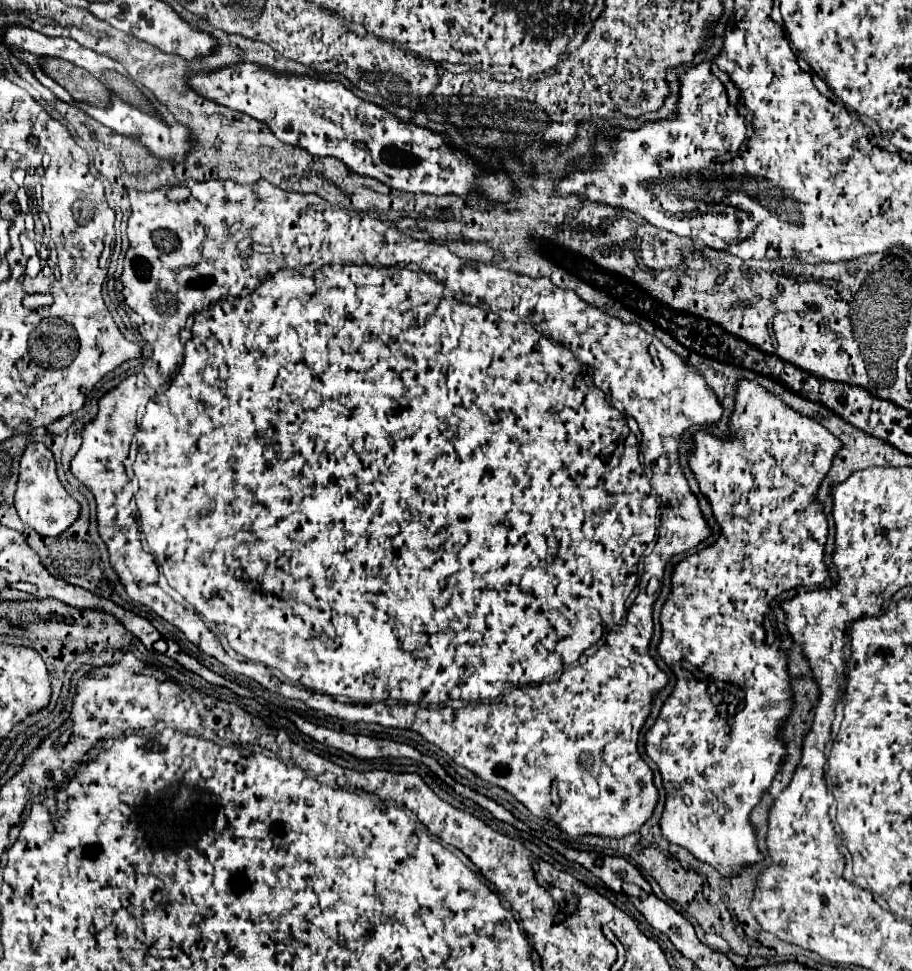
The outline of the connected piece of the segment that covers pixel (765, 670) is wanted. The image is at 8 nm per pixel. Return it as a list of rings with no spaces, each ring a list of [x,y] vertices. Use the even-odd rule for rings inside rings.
[[[740,380],[736,386],[736,408],[734,414],[730,418],[730,430],[734,434],[734,438],[730,440],[720,440],[708,432],[696,432],[694,434],[694,452],[690,458],[690,468],[700,484],[702,494],[710,500],[712,510],[714,510],[714,518],[718,520],[720,528],[722,528],[722,536],[716,540],[716,544],[700,550],[698,554],[690,554],[686,560],[678,562],[672,574],[672,592],[662,608],[662,640],[658,644],[658,654],[662,656],[662,660],[674,670],[676,674],[676,690],[674,694],[664,702],[658,720],[654,722],[654,726],[648,730],[648,738],[646,738],[646,752],[648,756],[658,764],[662,780],[664,780],[664,790],[666,790],[666,808],[660,820],[660,828],[662,828],[662,836],[668,842],[674,842],[682,848],[686,848],[688,852],[692,852],[698,860],[714,866],[720,874],[730,876],[736,870],[746,868],[746,864],[752,862],[760,862],[762,856],[758,852],[756,846],[756,832],[750,826],[750,810],[760,802],[760,796],[764,790],[770,788],[776,772],[780,770],[782,758],[786,756],[784,744],[778,740],[776,730],[782,726],[782,720],[790,714],[790,702],[792,702],[792,692],[790,692],[790,676],[786,672],[786,654],[780,652],[780,640],[776,640],[772,646],[764,644],[764,628],[762,628],[762,618],[770,608],[770,602],[774,600],[774,596],[782,594],[784,590],[796,588],[796,586],[816,586],[822,584],[828,578],[828,570],[824,564],[824,544],[826,544],[826,536],[828,536],[828,522],[826,516],[822,514],[822,506],[814,500],[814,494],[820,486],[820,480],[826,476],[826,472],[832,466],[832,458],[834,454],[842,448],[842,444],[834,438],[834,434],[830,434],[824,426],[820,426],[818,422],[814,422],[812,418],[800,416],[798,412],[794,412],[792,408],[788,408],[782,400],[778,400],[778,396],[774,396],[772,392],[766,392],[760,384],[752,382],[752,380]],[[688,668],[700,668],[704,674],[708,674],[710,682],[700,682],[698,678],[694,678],[694,672]],[[714,682],[726,682],[726,684],[736,684],[740,686],[740,690],[732,690],[732,692],[724,692],[722,688],[716,688]]]

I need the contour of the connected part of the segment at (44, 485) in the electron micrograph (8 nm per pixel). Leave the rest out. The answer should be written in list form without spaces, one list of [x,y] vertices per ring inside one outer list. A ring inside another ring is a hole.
[[[30,442],[20,458],[20,478],[14,494],[14,504],[22,522],[42,536],[58,536],[78,518],[78,502],[64,490],[58,480],[56,464],[50,448],[42,442]]]

